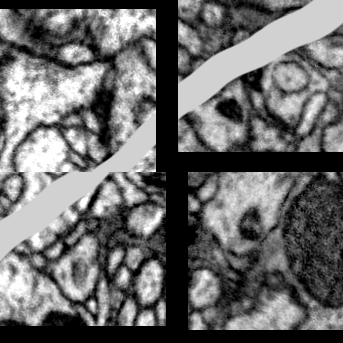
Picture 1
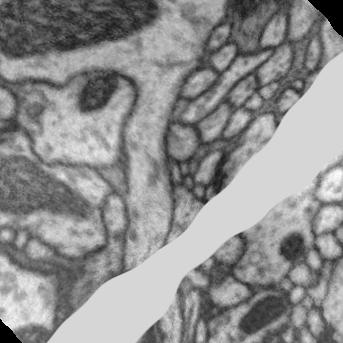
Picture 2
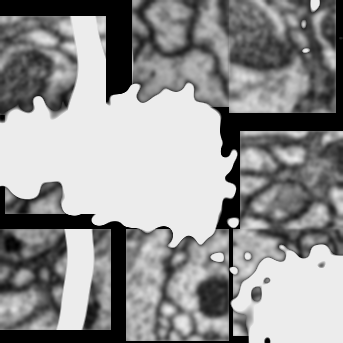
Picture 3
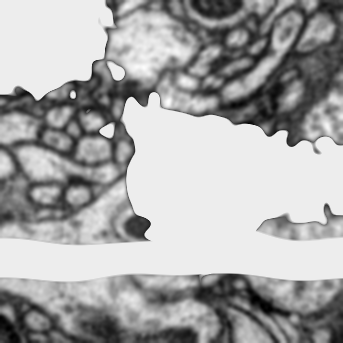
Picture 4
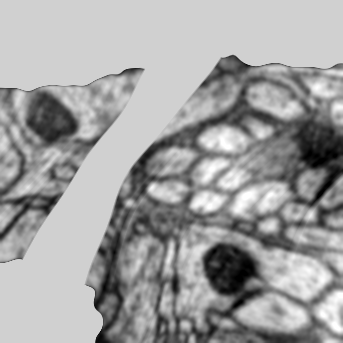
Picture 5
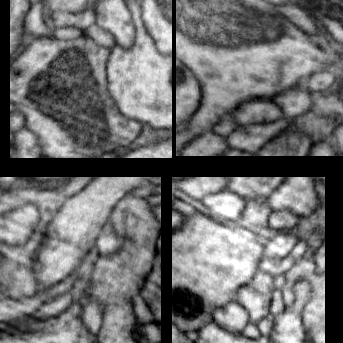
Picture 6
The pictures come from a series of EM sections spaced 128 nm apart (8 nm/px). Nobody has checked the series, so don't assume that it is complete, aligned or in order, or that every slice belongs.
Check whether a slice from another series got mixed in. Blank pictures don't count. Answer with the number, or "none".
none

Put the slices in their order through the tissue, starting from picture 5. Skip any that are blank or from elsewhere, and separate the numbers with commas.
5, 3, 6, 2, 4, 1

